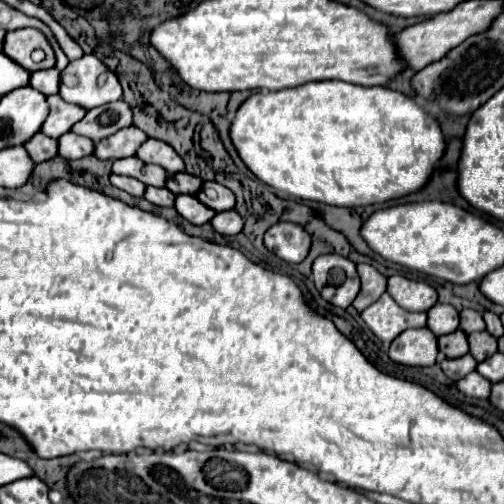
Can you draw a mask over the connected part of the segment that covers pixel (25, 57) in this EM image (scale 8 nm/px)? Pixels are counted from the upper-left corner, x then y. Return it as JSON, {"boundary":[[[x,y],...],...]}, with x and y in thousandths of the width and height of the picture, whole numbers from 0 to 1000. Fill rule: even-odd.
{"boundary":[[[32,58],[32,62],[20,62],[12,69],[12,81],[8,81],[8,105],[24,121],[32,121],[48,137],[56,137],[60,145],[79,141],[79,137],[99,137],[111,125],[111,113],[107,113],[107,101],[103,101],[95,77],[75,58]],[[67,97],[83,97],[91,105],[91,117],[83,125],[67,125],[60,117],[60,105]]]}

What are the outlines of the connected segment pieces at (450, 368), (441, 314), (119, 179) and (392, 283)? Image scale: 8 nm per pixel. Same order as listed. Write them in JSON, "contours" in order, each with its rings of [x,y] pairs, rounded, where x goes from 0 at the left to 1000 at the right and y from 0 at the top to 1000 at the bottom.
{"contours":[[[[929,700],[929,704],[909,708],[909,712],[881,712],[873,724],[877,724],[881,740],[885,740],[893,752],[909,756],[909,752],[917,752],[921,744],[929,744],[933,736],[944,732],[944,712],[937,712],[937,704]]],[[[865,601],[849,617],[849,649],[861,665],[881,665],[897,661],[909,653],[909,617],[897,605],[885,601]]],[[[218,347],[218,363],[266,391],[282,391],[290,379],[290,367],[266,351],[242,351],[242,347]]],[[[778,546],[770,554],[770,581],[806,617],[849,617],[869,597],[865,573],[845,558],[821,558],[798,546]]]]}

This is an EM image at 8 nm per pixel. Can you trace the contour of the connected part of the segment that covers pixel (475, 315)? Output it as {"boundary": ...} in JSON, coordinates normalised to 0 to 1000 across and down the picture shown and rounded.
{"boundary":[[[917,613],[913,617],[913,653],[921,661],[940,661],[940,657],[960,657],[964,645],[960,645],[960,633],[948,617],[940,613]]]}

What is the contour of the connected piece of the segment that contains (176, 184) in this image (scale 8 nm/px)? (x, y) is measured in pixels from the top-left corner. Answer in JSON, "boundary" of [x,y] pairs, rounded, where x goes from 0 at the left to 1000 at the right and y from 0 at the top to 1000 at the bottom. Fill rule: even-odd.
{"boundary":[[[349,343],[349,347],[337,347],[333,359],[329,359],[329,371],[345,383],[345,387],[361,387],[361,383],[373,383],[373,387],[389,387],[389,379],[397,379],[401,371],[401,355],[397,351],[385,351],[377,343]]]}

